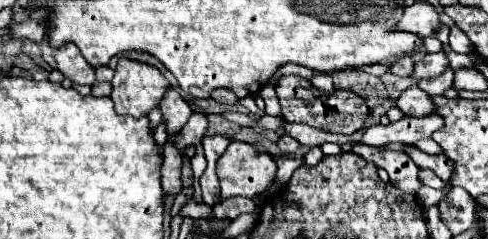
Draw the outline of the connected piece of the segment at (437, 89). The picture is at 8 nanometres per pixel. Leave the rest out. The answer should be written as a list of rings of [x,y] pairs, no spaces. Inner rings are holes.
[[[447,67],[445,73],[441,73],[435,79],[423,79],[417,83],[425,93],[429,95],[443,95],[443,91],[447,91],[453,85],[453,71]]]

